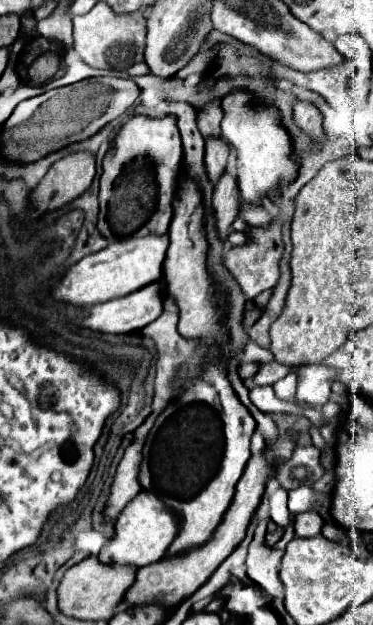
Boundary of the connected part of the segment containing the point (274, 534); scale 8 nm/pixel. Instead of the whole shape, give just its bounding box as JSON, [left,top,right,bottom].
[265,521,283,547]

